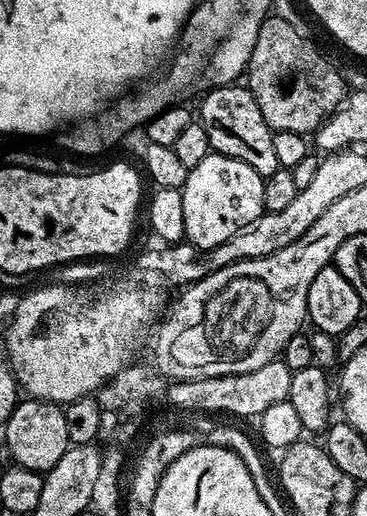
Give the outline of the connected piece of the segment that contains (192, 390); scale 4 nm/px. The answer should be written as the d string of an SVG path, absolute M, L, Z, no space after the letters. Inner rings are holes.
M271 359L259 369L250 369L250 373L169 382L166 387L166 400L168 399L170 406L177 407L180 411L221 411L224 415L255 420L264 414L270 405L288 399L292 374L282 359Z

